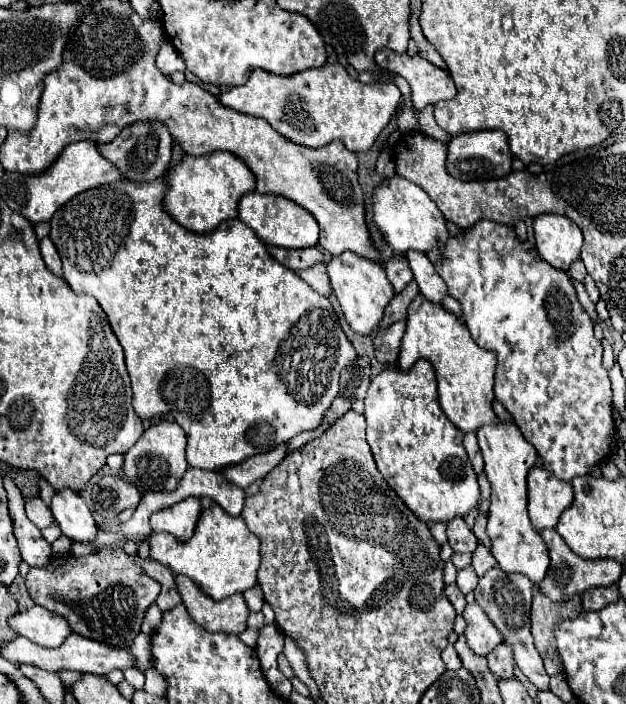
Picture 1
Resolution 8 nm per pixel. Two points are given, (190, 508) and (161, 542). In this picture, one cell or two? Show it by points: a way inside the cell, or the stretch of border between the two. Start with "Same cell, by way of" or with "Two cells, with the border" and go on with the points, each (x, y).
Two cells, with the border (152, 533), (169, 533), (169, 535), (173, 535), (173, 537), (177, 537), (177, 539), (180, 539), (181, 541), (189, 540), (193, 536), (202, 509)

